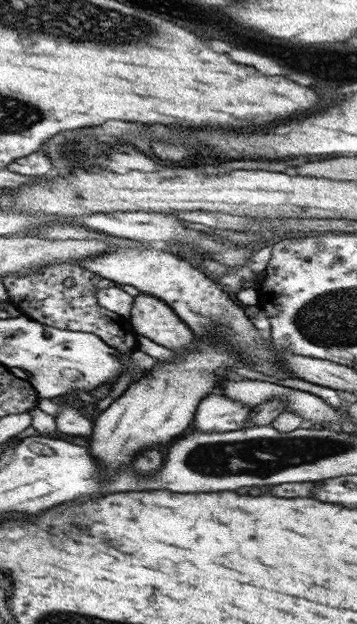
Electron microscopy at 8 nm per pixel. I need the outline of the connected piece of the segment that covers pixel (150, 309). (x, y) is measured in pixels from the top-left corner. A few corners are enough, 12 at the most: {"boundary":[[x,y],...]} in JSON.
{"boundary":[[138,293],[128,317],[138,337],[173,352],[194,335],[157,297]]}

